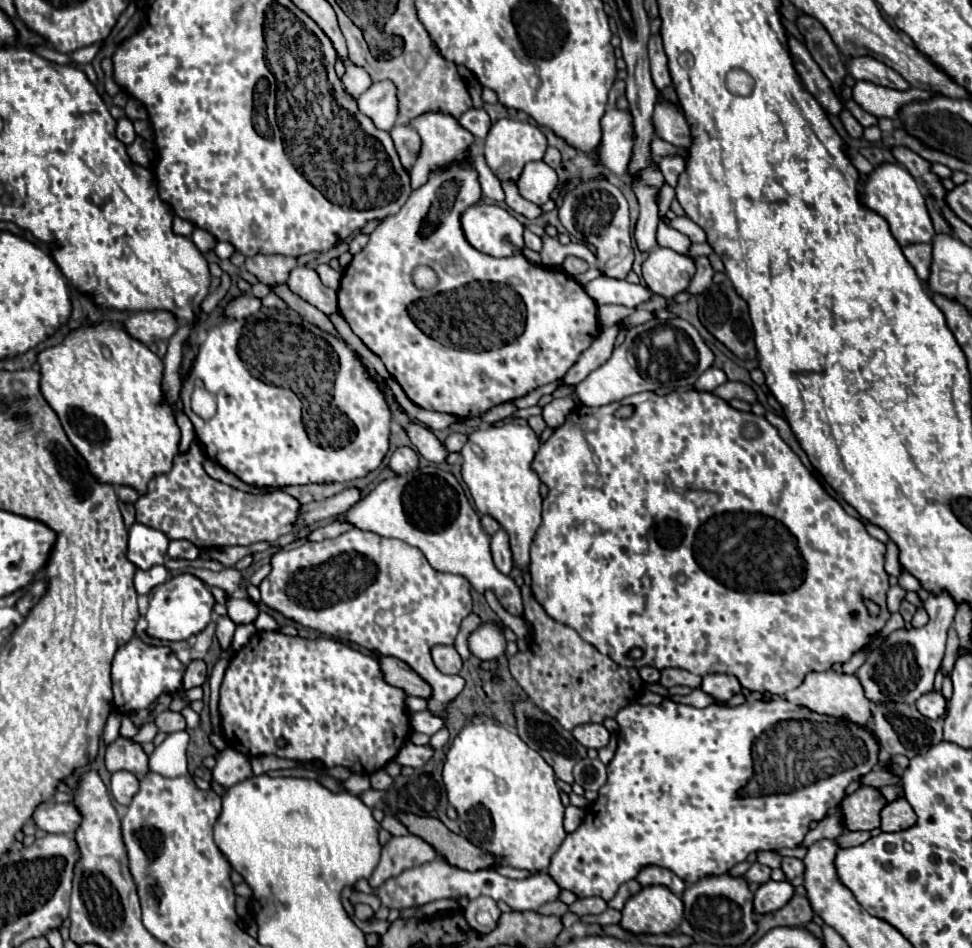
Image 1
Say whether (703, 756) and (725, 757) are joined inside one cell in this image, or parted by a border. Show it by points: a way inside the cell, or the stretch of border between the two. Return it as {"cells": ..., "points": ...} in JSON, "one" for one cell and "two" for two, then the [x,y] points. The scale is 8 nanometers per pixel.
{"cells":"one","points":[[714,757]]}

